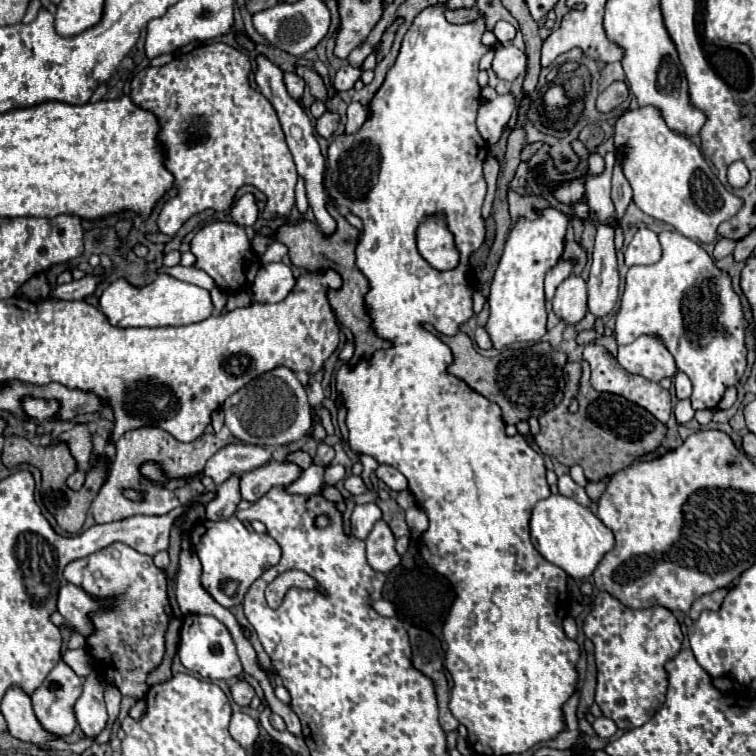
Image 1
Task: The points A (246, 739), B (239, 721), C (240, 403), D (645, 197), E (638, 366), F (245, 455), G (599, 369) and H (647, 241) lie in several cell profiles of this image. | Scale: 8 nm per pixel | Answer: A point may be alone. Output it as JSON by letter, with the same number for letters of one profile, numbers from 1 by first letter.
{"A":1,"B":1,"C":2,"D":3,"E":4,"F":5,"G":6,"H":7}

